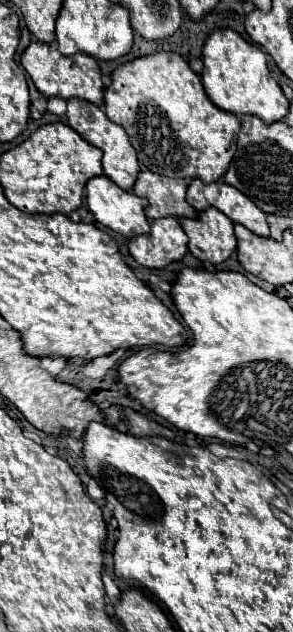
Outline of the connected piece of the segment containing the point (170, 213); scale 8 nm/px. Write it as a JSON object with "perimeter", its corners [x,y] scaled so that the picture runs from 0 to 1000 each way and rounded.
{"perimeter":[[[515,271],[474,274],[461,286],[454,305],[474,312],[495,312],[509,318],[509,328],[495,331],[495,340],[509,350],[549,347],[549,343],[638,343],[672,347],[672,334],[645,328],[631,318],[638,286],[631,283],[577,283],[529,277]]]}

